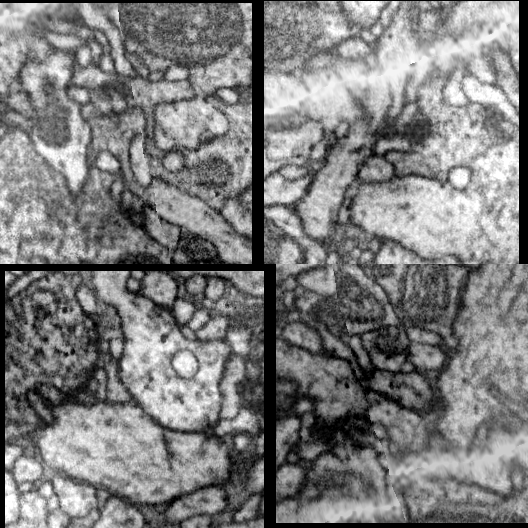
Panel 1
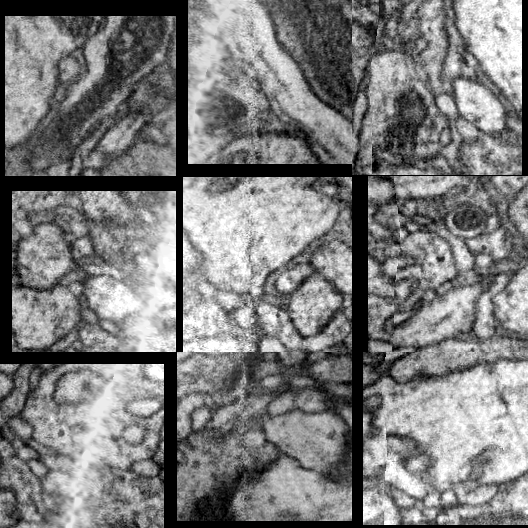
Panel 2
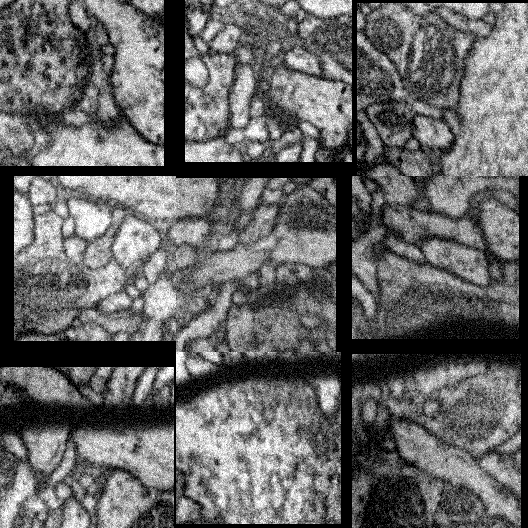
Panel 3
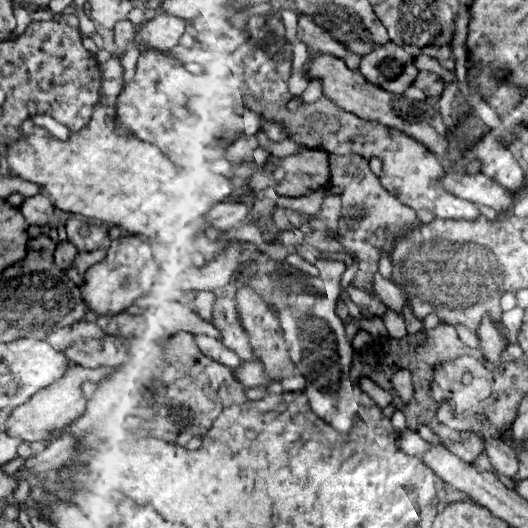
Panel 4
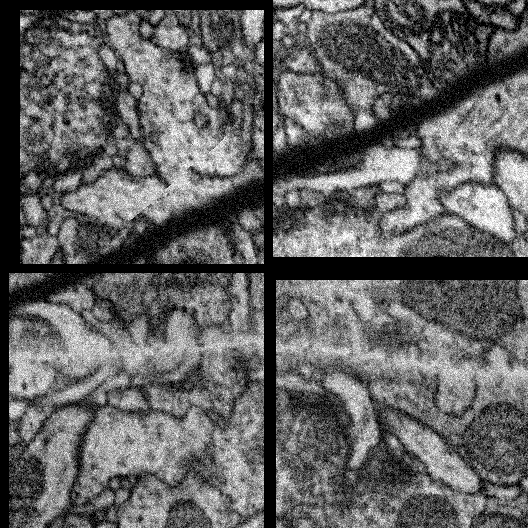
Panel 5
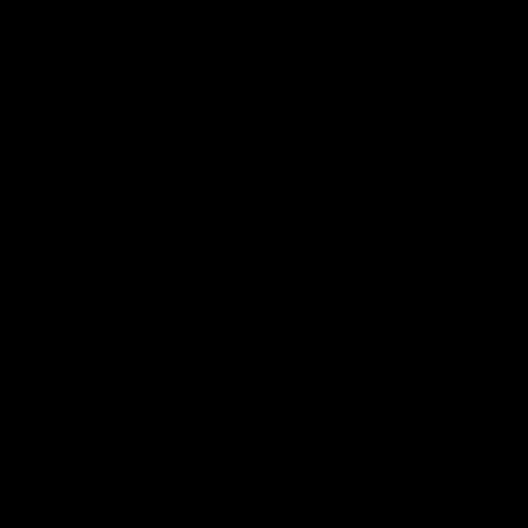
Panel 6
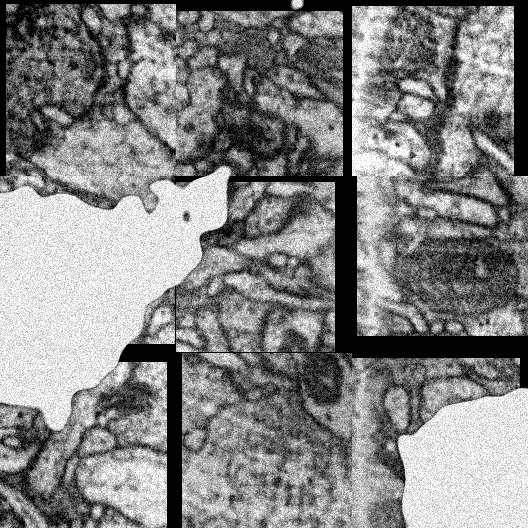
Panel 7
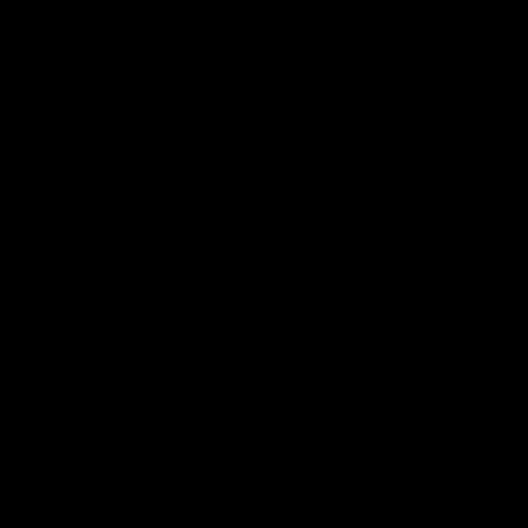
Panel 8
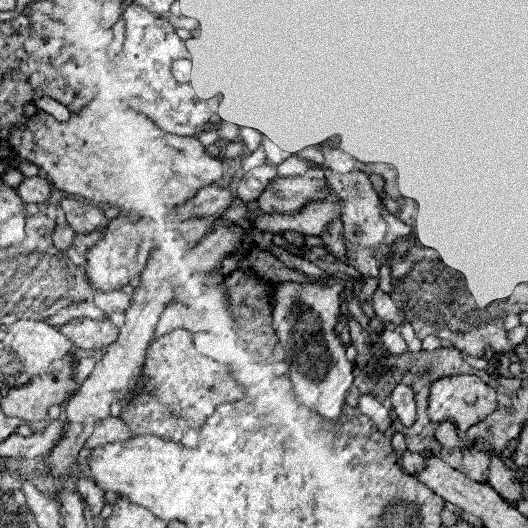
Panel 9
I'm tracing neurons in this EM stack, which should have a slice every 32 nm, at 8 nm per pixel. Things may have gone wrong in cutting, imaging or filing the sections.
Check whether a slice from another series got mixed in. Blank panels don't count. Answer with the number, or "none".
2

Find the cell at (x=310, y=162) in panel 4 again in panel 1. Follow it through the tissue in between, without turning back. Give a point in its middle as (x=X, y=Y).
(x=287, y=482)

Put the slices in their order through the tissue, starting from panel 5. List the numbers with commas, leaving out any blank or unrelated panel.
5, 3, 1, 7, 9, 4

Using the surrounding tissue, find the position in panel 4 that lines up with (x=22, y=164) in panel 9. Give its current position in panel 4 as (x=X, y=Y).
(x=24, y=184)

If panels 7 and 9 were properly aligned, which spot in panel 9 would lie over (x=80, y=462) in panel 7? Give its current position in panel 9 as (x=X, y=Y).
(x=93, y=451)

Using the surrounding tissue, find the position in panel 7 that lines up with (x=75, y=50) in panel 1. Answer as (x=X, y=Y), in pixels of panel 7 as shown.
(x=323, y=313)

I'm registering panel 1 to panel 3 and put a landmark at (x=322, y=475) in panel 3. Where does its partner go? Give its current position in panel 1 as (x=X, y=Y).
(x=71, y=252)

